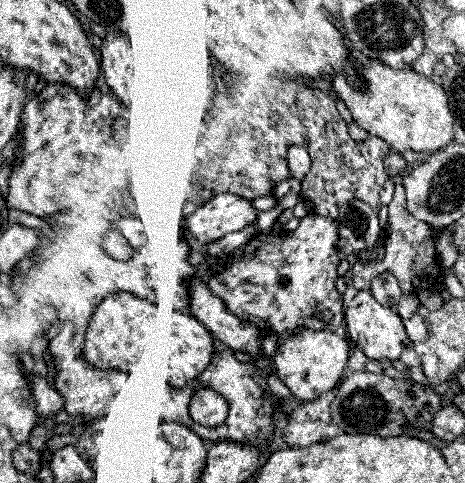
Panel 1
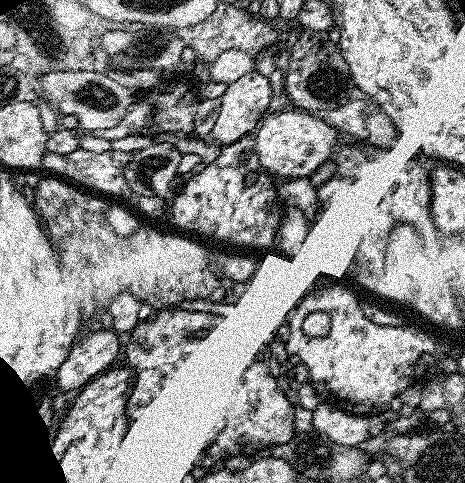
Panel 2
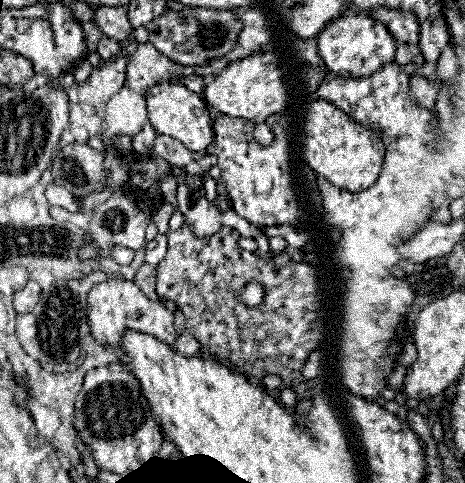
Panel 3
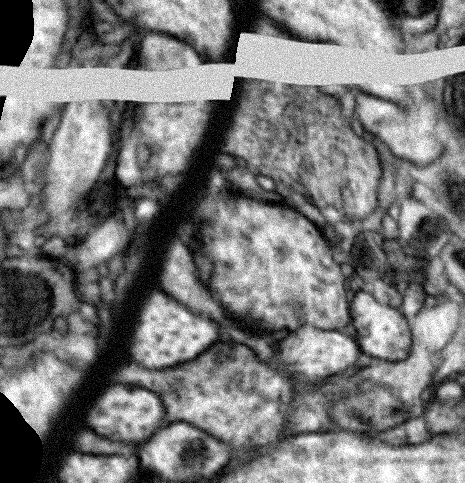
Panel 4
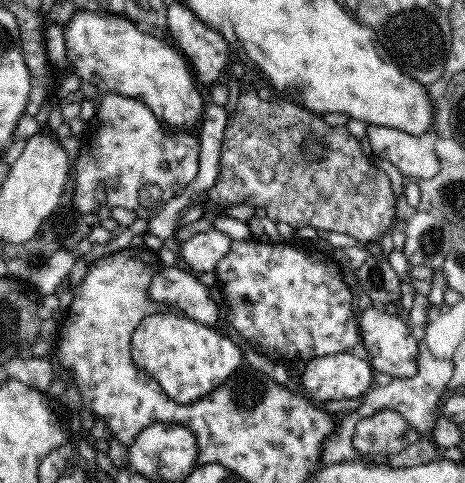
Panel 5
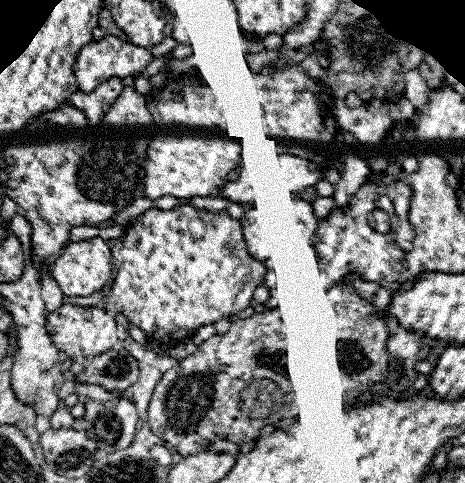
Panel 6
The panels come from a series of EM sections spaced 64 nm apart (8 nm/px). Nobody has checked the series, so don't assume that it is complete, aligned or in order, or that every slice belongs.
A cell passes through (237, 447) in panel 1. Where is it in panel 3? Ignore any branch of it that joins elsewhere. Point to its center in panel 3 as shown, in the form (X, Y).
(306, 7)

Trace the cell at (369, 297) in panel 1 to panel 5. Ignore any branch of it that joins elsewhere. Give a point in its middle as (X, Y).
(394, 349)

